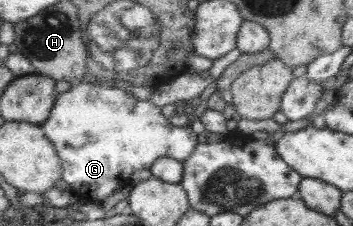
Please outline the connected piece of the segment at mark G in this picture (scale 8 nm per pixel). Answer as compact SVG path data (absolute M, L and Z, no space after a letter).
M87 82L60 94L55 104L52 117L41 125L52 139L64 162L63 179L70 190L82 199L93 201L111 197L117 189L133 183L133 173L139 169L149 169L155 160L161 157L185 162L196 152L198 134L190 127L175 127L161 115L161 109L151 100L137 101L135 96L121 87L111 87L107 82Z

